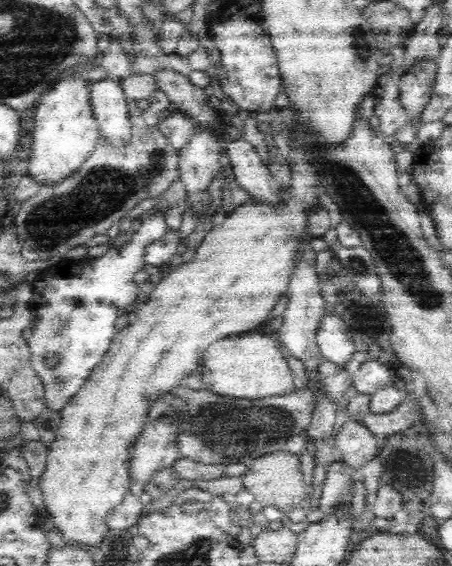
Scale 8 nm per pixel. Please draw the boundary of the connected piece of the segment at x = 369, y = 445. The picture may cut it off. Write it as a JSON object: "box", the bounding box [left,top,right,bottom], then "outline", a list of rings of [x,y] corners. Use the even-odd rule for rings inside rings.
{"box":[335,417,378,470],"outline":[[[351,417],[336,434],[335,449],[342,461],[356,470],[368,464],[378,454],[378,443],[364,424]]]}

